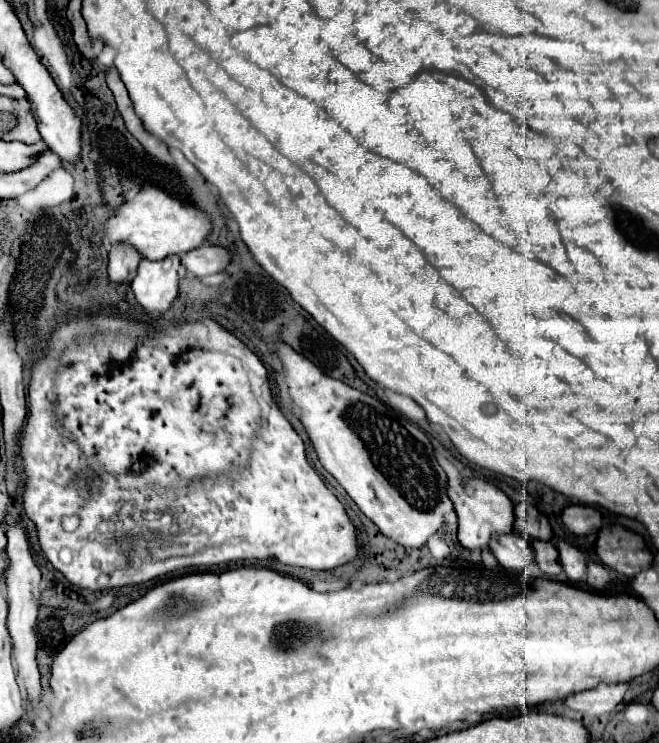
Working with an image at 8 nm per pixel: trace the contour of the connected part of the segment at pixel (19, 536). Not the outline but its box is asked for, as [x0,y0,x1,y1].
[6,525,42,705]

